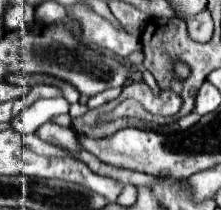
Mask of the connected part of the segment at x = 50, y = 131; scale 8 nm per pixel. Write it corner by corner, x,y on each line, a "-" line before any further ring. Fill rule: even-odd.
44,123
36,129
34,133
36,137
40,137
42,141
48,141
52,145
58,145
58,147
66,147
70,151
80,151
82,147
76,143
74,139
74,131
68,129
68,127
60,127
56,123

